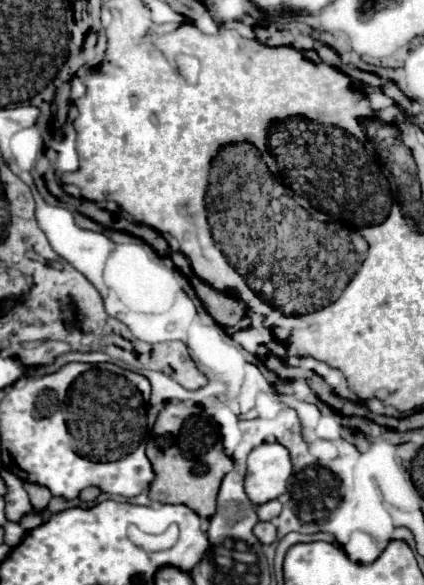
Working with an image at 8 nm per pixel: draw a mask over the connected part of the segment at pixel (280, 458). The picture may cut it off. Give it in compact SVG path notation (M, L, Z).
M263 443L247 457L245 493L253 505L277 499L291 477L291 459L283 445Z

